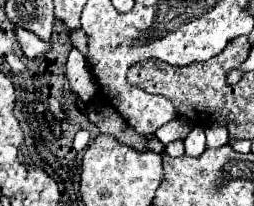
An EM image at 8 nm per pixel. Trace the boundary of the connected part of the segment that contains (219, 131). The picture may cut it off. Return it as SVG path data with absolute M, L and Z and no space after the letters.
M208 126L206 128L206 146L218 148L228 142L228 128L224 126Z

